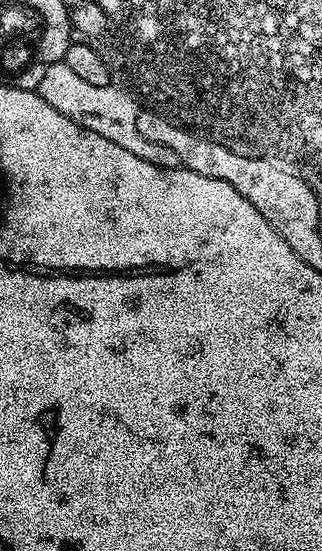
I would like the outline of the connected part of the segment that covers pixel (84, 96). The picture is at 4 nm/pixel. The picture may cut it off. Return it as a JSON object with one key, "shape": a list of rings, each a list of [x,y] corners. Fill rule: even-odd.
{"shape":[[[49,63],[44,68],[42,85],[39,89],[46,101],[46,105],[54,105],[58,113],[70,117],[76,123],[80,123],[90,133],[98,133],[106,137],[106,141],[114,141],[114,145],[122,145],[122,149],[130,149],[134,157],[142,157],[159,167],[179,167],[178,156],[166,145],[154,145],[154,141],[146,141],[142,133],[138,133],[138,106],[137,96],[130,91],[125,91],[119,85],[89,85],[82,78],[77,77],[65,63]]]}

